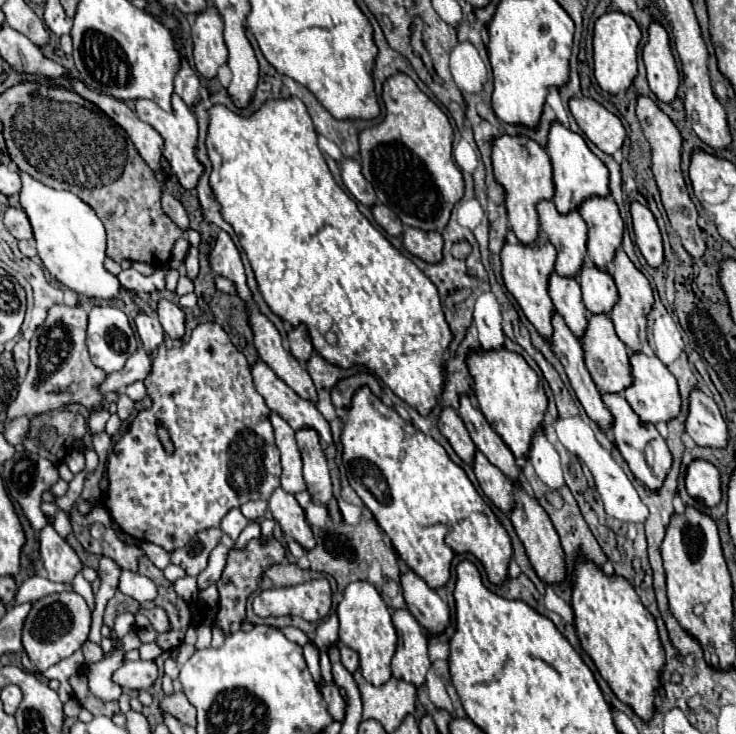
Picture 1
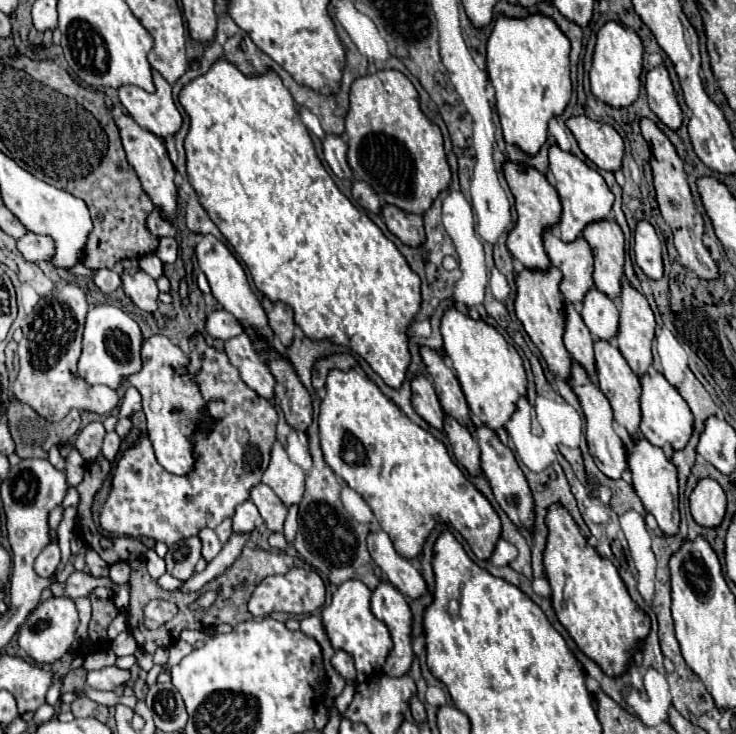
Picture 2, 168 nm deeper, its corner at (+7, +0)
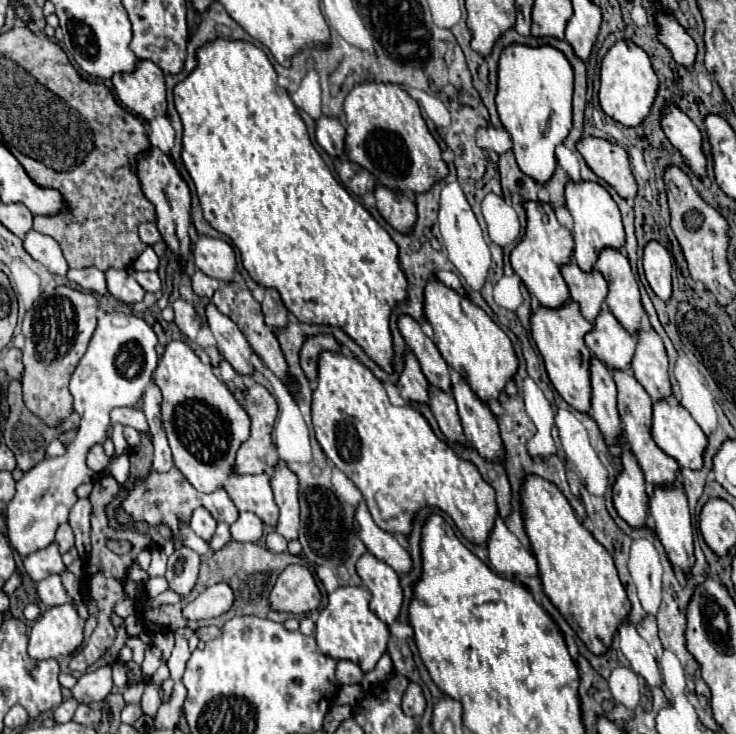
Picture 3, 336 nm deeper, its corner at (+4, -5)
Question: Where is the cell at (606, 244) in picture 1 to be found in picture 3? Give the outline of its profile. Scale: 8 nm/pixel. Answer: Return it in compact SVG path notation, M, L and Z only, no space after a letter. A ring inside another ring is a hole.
M606 248L602 250L596 262L596 268L610 286L610 292L606 298L610 312L626 328L626 332L634 336L644 328L642 322L646 312L642 306L640 288L638 288L636 276L632 274L628 258L622 256L618 250Z

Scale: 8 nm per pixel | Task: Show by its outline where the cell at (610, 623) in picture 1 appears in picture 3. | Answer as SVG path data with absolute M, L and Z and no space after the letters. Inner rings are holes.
M526 474L526 478L522 478L520 504L524 528L530 538L532 554L538 562L546 596L594 654L606 652L618 626L630 612L630 602L612 556L578 522L570 502L552 482L546 482L536 474Z

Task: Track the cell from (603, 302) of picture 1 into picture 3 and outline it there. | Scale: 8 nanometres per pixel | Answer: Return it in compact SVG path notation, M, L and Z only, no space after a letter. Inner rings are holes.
M604 308L596 318L594 330L586 334L586 346L610 370L628 370L636 350L636 340L626 334L614 314Z

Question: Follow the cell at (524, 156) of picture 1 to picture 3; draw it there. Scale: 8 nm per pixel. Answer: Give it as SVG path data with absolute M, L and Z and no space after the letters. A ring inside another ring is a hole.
M526 202L524 208L528 214L528 226L526 226L524 238L518 242L518 246L510 254L512 268L520 276L520 280L528 288L528 292L536 296L540 306L544 306L544 308L566 306L570 302L570 292L560 274L560 268L572 262L574 240L572 240L570 232L556 220L556 214L550 204Z

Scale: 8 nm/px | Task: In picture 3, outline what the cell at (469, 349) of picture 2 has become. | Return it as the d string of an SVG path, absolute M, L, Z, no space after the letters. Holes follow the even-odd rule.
M434 276L428 278L424 286L424 314L434 330L436 346L448 366L470 382L480 400L486 402L488 398L498 398L506 380L518 370L514 348L502 328L468 296L458 294Z

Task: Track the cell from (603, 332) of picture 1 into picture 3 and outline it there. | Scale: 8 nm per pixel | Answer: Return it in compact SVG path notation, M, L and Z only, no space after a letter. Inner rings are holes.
M624 370L624 372L614 372L614 380L616 380L616 386L618 386L618 412L622 414L622 428L624 428L624 436L630 444L630 450L632 454L636 456L642 472L644 472L644 478L648 484L652 486L672 486L676 484L676 474L680 472L680 466L678 462L674 462L674 458L670 458L668 454L664 454L652 434L650 434L650 418L652 418L652 400L650 396L646 394L646 390L640 386L640 382L634 378L634 374L630 370Z

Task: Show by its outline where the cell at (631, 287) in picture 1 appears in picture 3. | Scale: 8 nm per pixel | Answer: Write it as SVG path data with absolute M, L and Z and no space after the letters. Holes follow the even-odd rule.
M652 328L640 330L636 334L636 354L632 358L632 372L654 402L672 396L666 348L662 338Z

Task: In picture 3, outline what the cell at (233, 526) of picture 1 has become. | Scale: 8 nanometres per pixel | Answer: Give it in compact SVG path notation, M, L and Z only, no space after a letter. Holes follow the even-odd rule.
M218 522L218 528L214 532L214 536L210 538L210 550L220 550L224 544L228 544L232 538L230 538L230 526L226 522Z

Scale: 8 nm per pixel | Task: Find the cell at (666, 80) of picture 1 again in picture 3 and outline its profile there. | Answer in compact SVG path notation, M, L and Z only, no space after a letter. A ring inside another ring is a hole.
M666 104L662 114L662 130L670 144L682 154L688 168L700 178L706 178L706 154L702 152L702 134L696 124L676 106Z

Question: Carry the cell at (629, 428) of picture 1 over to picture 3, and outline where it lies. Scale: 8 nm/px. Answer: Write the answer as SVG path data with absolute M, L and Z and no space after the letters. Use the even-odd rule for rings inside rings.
M666 486L666 488L654 488L654 494L650 498L650 516L654 520L656 534L668 554L668 560L672 566L678 566L686 576L692 572L692 566L696 562L694 556L694 536L692 536L692 522L688 512L688 500L682 488L678 486Z

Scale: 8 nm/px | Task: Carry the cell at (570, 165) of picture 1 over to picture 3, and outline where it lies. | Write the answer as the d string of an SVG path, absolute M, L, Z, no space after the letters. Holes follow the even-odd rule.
M568 182L566 186L566 208L574 218L574 262L584 272L592 272L598 260L598 254L604 248L622 250L626 242L622 218L618 204L612 200L612 196L596 182Z

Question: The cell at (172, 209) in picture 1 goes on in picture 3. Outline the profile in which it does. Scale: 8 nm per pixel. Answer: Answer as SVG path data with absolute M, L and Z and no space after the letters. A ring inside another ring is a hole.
M144 222L144 224L140 224L138 234L140 234L140 240L142 240L144 244L148 244L148 246L152 246L152 244L156 244L156 242L162 240L162 236L160 236L160 232L158 232L158 228L156 228L154 222Z

